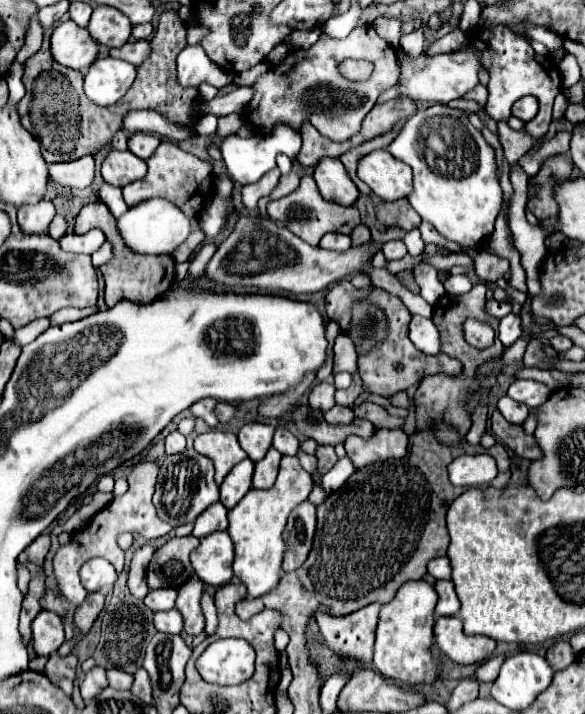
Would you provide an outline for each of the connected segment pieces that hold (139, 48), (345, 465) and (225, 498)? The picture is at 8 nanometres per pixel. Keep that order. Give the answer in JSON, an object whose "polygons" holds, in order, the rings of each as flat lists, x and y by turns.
{"polygons":[[[129,40,121,48,111,48,109,54,113,58,121,58,121,60,133,64,133,66,139,66,149,54,149,42,147,40]],[[345,456,345,458,341,458,325,476,323,476,323,490,327,492,327,494,333,494,333,492,337,492,347,480,349,480,349,476,355,472,355,468,353,468,353,464,351,464,351,460]],[[245,458,223,480,223,484,221,484,221,504,227,510,231,510,249,492,251,478,253,478,253,466,255,464,249,458]]]}

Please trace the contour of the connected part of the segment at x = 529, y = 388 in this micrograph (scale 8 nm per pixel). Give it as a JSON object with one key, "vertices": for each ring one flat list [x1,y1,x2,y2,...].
{"vertices":[[513,380,507,392,515,402,521,402,529,408,537,408,551,396,551,390,547,384,537,380]]}

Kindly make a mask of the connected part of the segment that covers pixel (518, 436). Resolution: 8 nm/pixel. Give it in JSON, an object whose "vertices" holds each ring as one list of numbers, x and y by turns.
{"vertices":[[499,410,493,412,491,416,491,426,493,426,493,432,521,458,525,460,539,460,541,458,541,448,539,444,535,442,535,436,531,434,525,434,523,432,523,426,517,426,517,424,511,424,503,418,503,414,499,414]]}

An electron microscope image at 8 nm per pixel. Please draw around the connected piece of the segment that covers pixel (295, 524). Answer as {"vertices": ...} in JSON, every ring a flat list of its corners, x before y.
{"vertices":[[309,500,291,512,289,522,285,526,285,542,287,542,287,554,283,560,285,572,297,570,307,560,307,554,311,552,313,538,315,538,315,526,317,526,315,512,317,510]]}

